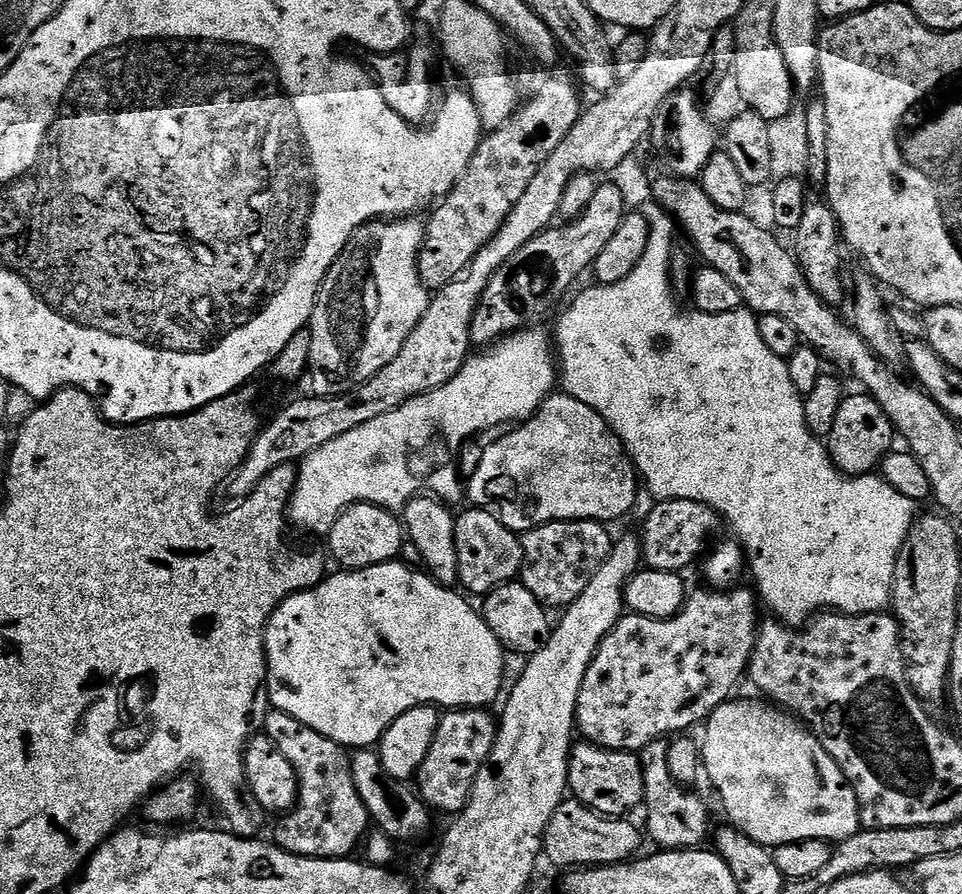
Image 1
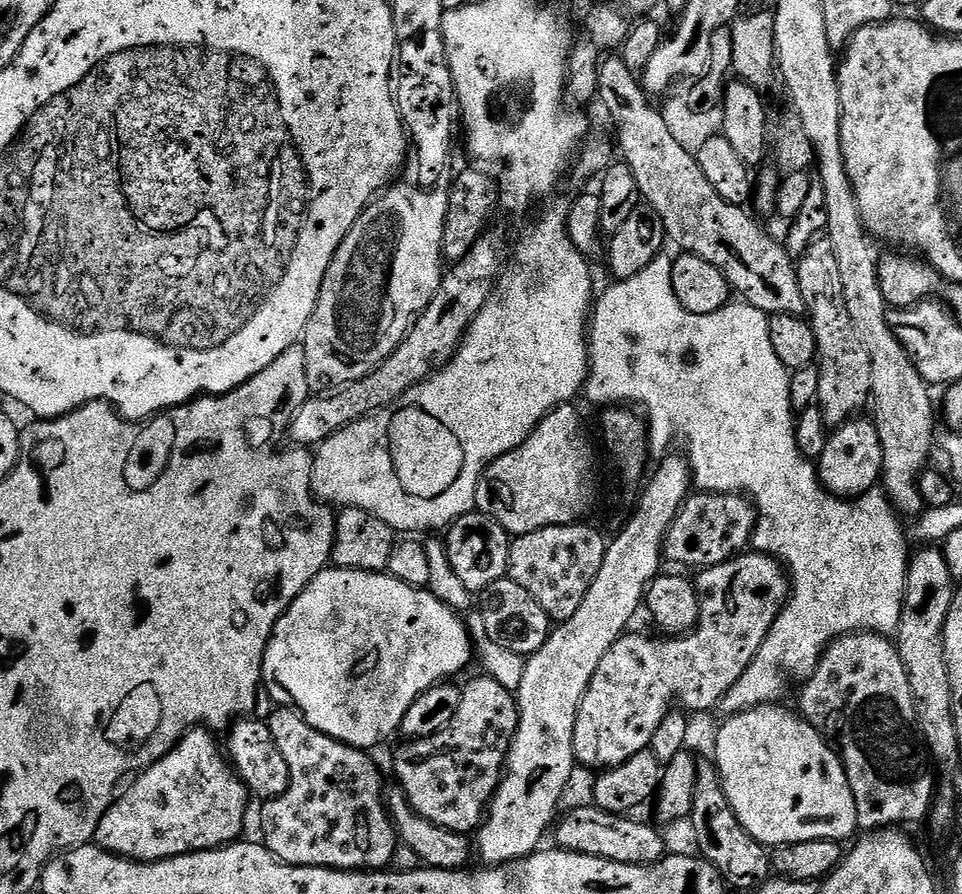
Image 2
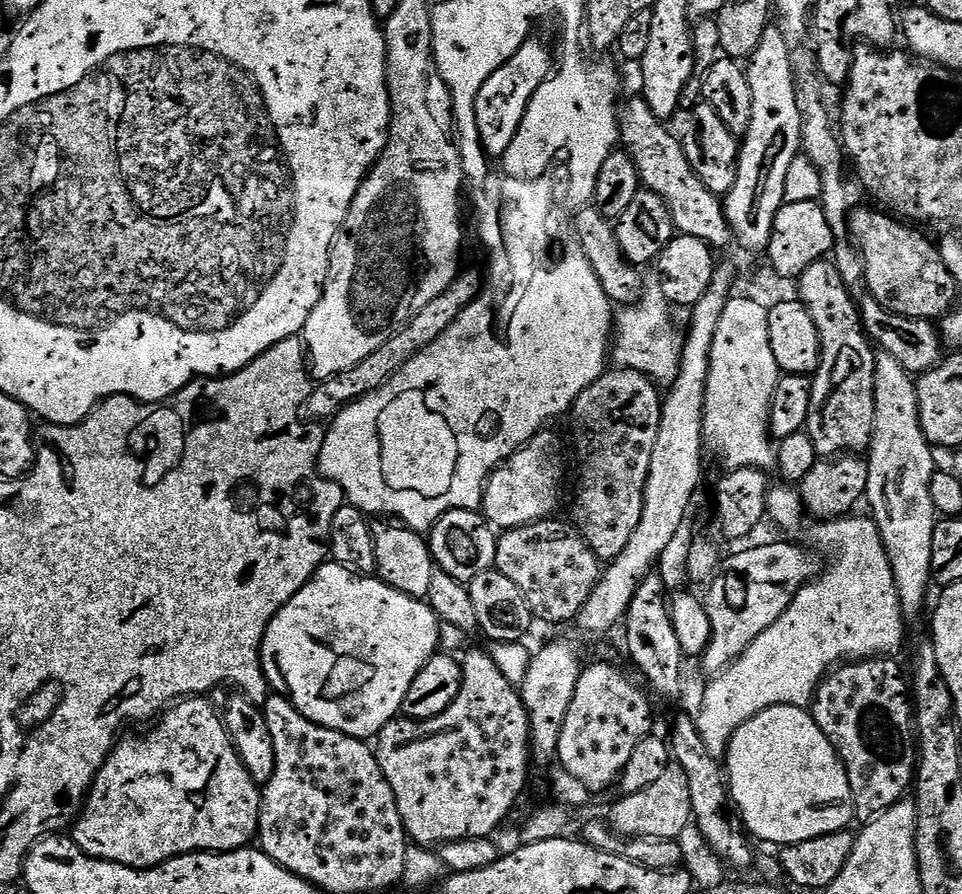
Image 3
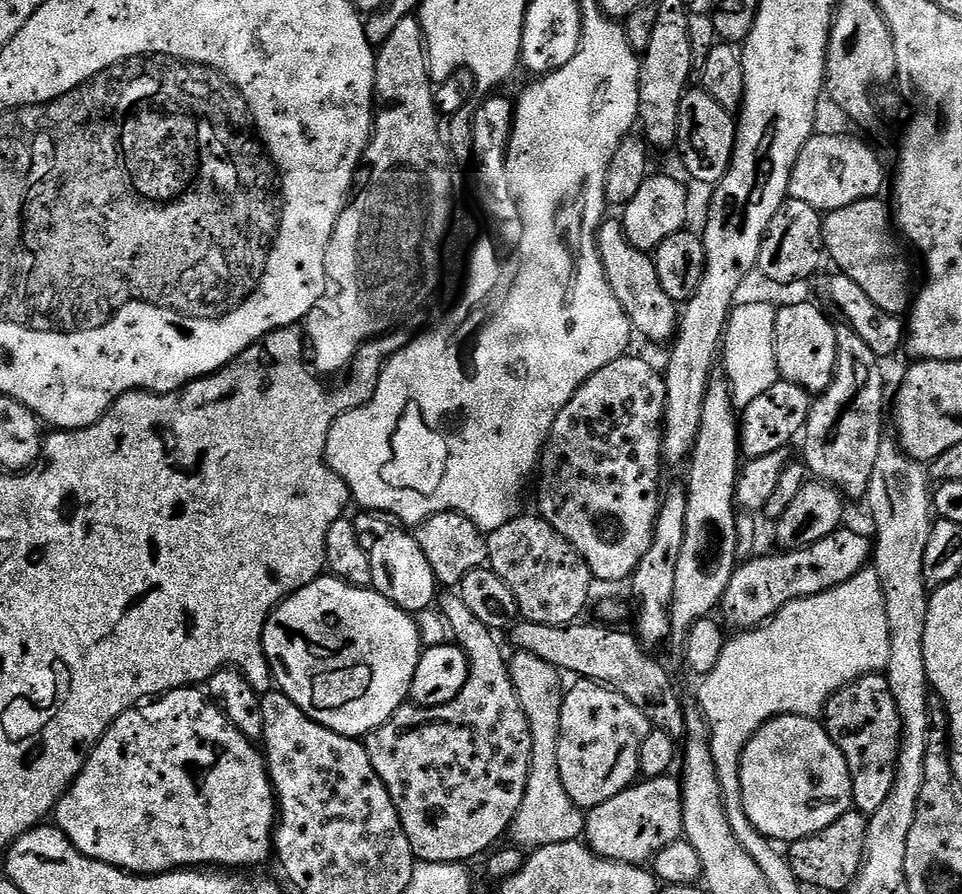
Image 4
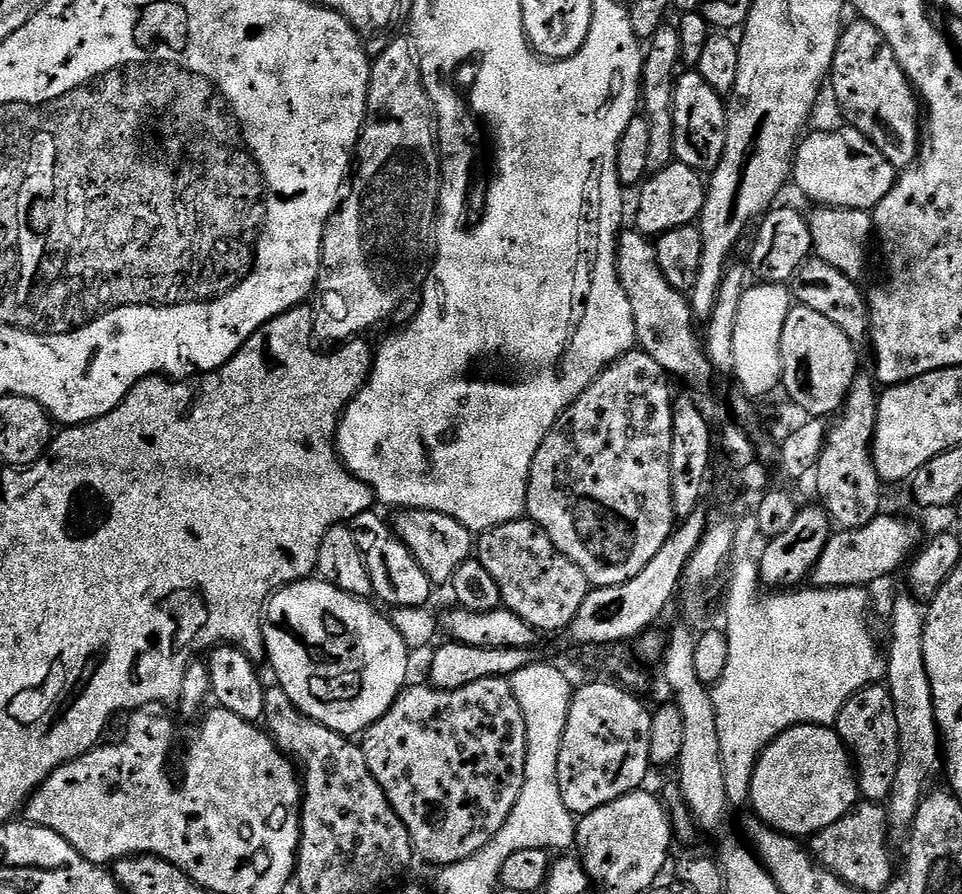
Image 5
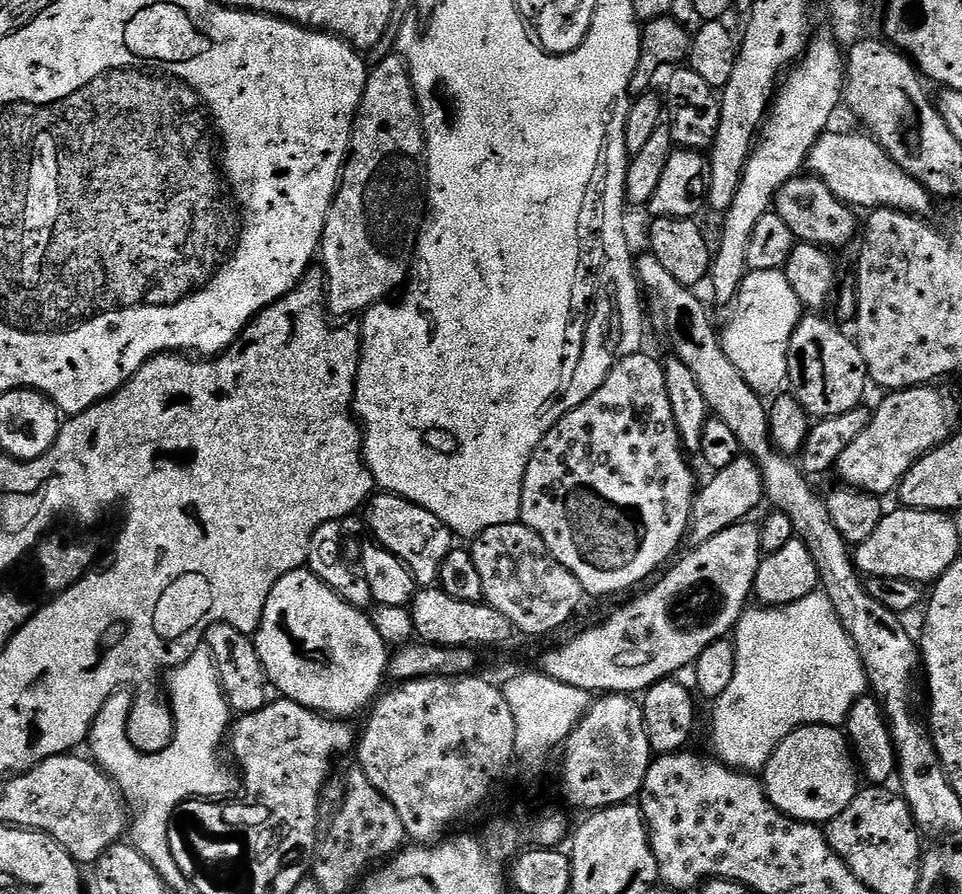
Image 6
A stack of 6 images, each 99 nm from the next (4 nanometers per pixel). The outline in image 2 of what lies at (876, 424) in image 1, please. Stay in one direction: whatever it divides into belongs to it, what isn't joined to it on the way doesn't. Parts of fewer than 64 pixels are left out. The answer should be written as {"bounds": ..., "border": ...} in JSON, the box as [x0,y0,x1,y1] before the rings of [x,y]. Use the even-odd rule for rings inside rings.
{"bounds":[818,418,884,498],"border":[[[849,418],[833,427],[825,442],[825,449],[818,459],[822,486],[836,496],[851,498],[875,489],[881,483],[884,471],[884,451],[878,430],[871,419]]]}

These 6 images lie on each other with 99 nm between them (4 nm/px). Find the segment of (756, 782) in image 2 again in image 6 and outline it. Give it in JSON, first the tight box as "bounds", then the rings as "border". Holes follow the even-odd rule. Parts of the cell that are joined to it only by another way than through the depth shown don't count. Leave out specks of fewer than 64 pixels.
{"bounds":[762,724,858,826],"border":[[[830,724],[794,729],[776,747],[762,773],[770,802],[779,812],[817,826],[827,825],[850,806],[858,791],[856,776],[858,780],[858,765],[849,739],[839,727]]]}

